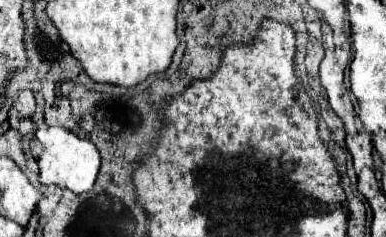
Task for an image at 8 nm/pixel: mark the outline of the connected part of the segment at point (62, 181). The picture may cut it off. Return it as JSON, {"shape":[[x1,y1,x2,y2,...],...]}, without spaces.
{"shape":[[51,126,51,128,39,128,35,132,37,140,43,144,43,152,37,158,39,164,39,182,41,184,57,184,61,188,67,188,75,194,85,194,93,188,97,174,99,174,99,152,95,148,95,144,91,140,83,140,79,136,75,136,73,132,59,128,59,126]]}

